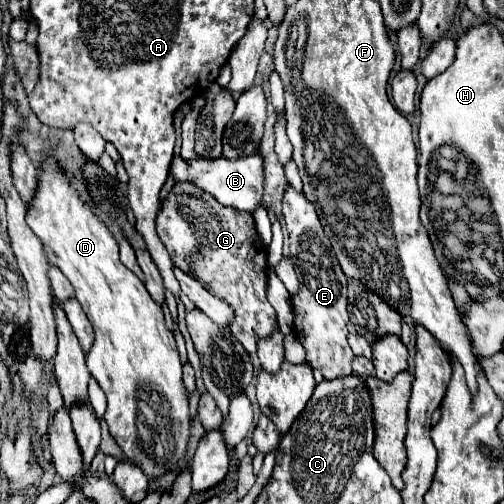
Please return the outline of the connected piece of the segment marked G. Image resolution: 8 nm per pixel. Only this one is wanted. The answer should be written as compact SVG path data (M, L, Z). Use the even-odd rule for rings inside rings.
M178 181L160 205L156 233L176 267L192 275L192 279L234 309L234 319L228 329L242 347L254 355L258 341L278 331L278 319L274 307L266 299L268 259L252 213L224 207L212 195L200 191L200 187Z

